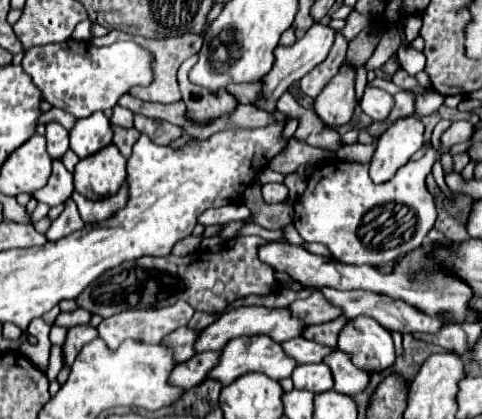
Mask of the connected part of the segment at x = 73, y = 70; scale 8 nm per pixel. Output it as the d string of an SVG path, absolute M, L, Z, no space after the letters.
M75 39L39 45L25 51L21 67L45 101L75 117L89 117L95 111L113 109L117 99L133 85L149 85L153 79L151 53L133 41L119 41L111 47L93 47L87 41Z

